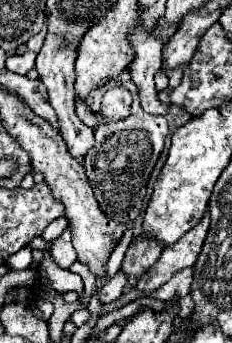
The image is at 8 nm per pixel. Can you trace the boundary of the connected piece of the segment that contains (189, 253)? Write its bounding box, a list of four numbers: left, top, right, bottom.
[135,209,210,295]

